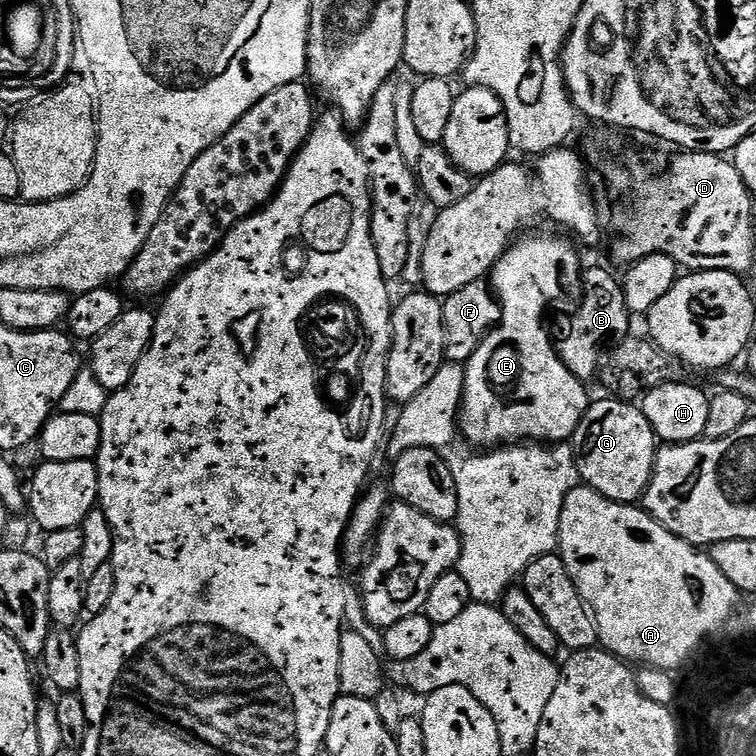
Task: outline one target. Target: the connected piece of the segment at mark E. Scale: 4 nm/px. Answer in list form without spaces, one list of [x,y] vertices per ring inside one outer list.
[[[544,230],[521,235],[508,245],[502,258],[498,258],[492,267],[490,287],[500,302],[500,320],[491,332],[485,334],[478,350],[474,350],[468,363],[463,365],[464,396],[460,400],[458,432],[480,450],[492,450],[500,445],[515,446],[521,442],[553,445],[571,441],[590,403],[588,392],[584,389],[587,388],[585,381],[578,379],[562,362],[556,352],[554,336],[544,325],[548,303],[559,298],[564,284],[581,283],[582,263],[576,253],[577,245],[567,235],[555,236],[552,232],[540,231]]]

